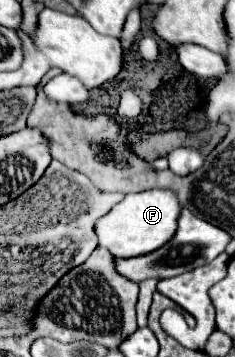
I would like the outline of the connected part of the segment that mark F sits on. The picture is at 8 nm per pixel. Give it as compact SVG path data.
M150 189L142 193L128 193L94 225L98 245L106 247L114 257L136 257L156 247L162 247L176 233L176 219L180 215L180 203L172 191Z

